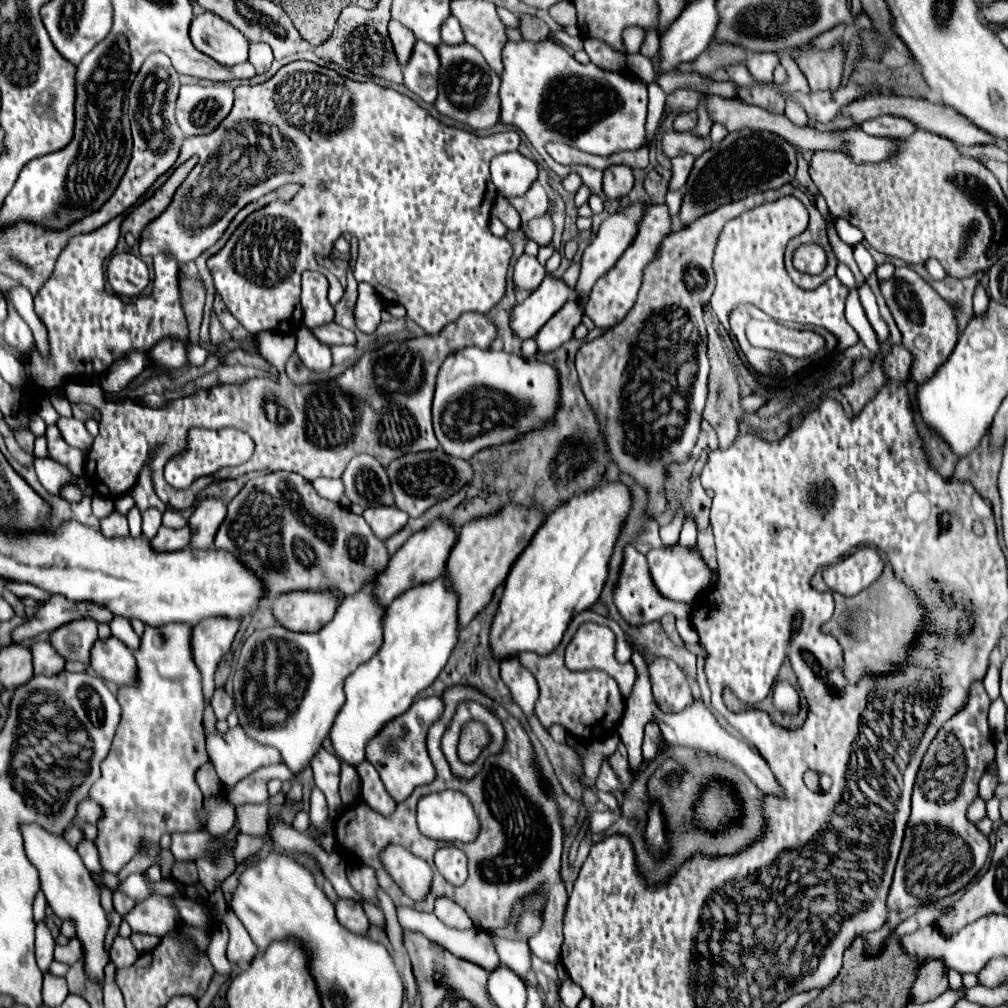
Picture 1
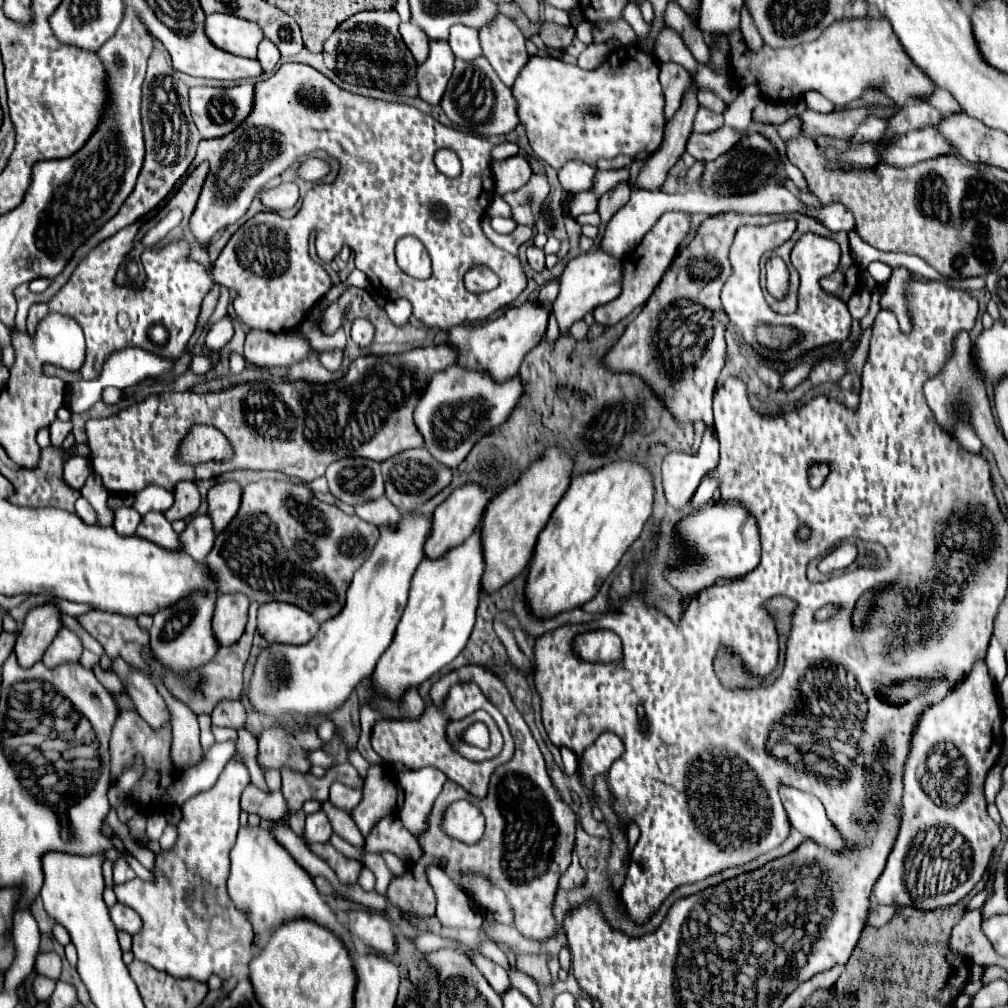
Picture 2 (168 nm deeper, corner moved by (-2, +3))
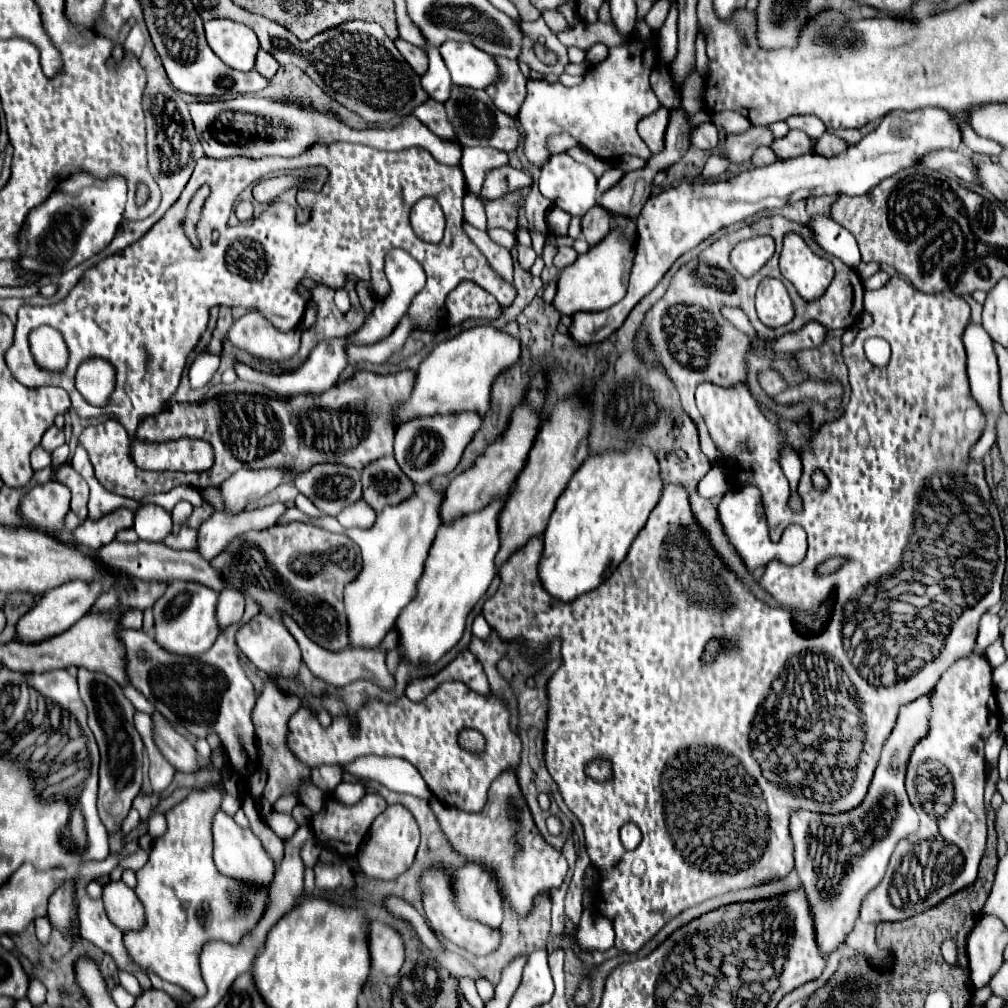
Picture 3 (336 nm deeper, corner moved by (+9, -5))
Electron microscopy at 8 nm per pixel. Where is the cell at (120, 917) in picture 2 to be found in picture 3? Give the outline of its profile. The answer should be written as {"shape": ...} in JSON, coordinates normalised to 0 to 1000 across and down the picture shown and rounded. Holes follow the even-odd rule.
{"shape":[[[83,886],[79,888],[79,928],[85,934],[99,939],[101,943],[105,943],[107,947],[111,947],[119,961],[125,961],[131,967],[135,967],[141,981],[151,979],[149,971],[141,967],[139,961],[131,959],[131,953],[121,938],[121,924],[115,922],[115,918],[107,912],[107,908],[103,906],[101,894],[91,894],[83,890]]]}

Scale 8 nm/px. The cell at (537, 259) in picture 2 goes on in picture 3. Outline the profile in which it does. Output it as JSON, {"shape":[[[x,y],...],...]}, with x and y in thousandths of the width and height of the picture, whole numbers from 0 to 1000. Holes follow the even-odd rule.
{"shape":[[[518,243],[514,245],[514,261],[520,269],[526,269],[530,257],[532,257],[532,251],[528,249],[528,245],[518,245]]]}

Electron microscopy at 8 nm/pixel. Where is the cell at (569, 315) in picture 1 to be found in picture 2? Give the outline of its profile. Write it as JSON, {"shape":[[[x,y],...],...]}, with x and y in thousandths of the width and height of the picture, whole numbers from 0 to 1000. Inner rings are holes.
{"shape":[[[596,247],[578,251],[570,257],[566,257],[555,277],[555,293],[549,301],[549,311],[553,314],[555,326],[563,328],[570,318],[578,316],[580,311],[588,309],[594,303],[600,303],[614,295],[616,291],[616,277],[618,277],[618,263],[614,257],[606,255],[604,251],[598,251]]]}

